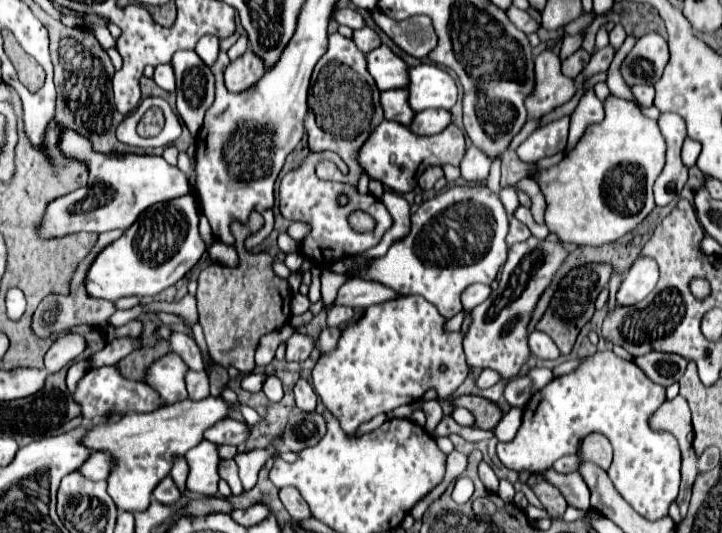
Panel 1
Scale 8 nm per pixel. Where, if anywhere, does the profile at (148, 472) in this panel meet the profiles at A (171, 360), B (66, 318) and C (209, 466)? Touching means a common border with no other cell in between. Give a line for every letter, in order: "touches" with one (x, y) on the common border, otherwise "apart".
A: touches (176, 401)
B: apart
C: touches (193, 446)

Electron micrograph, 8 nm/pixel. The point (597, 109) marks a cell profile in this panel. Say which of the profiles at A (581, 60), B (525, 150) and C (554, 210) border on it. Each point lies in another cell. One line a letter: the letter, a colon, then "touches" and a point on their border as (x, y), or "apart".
A: apart
B: touches (568, 132)
C: touches (590, 125)

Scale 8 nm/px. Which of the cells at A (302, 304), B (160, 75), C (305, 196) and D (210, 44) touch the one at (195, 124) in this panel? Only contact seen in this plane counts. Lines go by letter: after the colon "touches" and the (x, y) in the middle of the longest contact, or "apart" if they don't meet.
A: apart
B: touches (174, 75)
C: apart
D: touches (201, 59)

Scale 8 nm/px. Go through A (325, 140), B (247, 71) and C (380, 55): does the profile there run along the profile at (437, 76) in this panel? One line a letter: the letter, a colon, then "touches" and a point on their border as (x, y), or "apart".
A: apart
B: apart
C: touches (408, 77)

